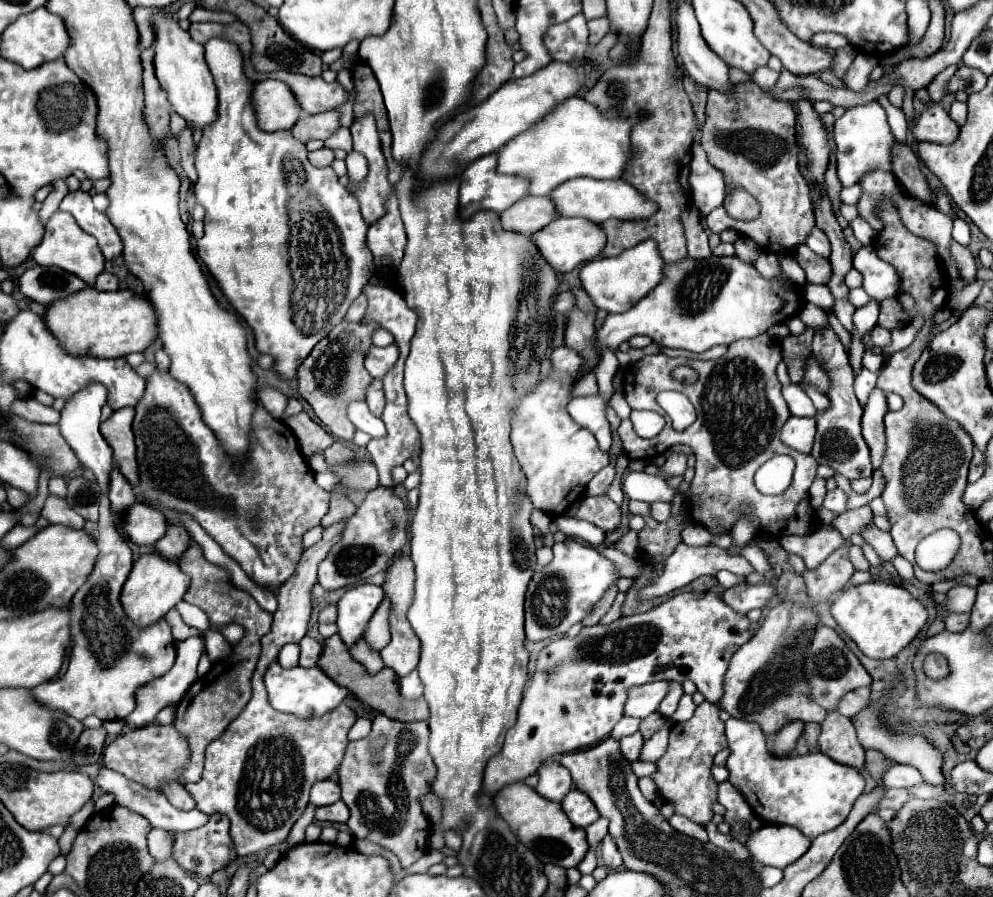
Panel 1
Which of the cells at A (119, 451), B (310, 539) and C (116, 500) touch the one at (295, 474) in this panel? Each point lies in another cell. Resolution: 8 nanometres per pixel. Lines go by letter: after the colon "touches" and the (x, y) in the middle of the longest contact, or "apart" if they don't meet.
A: touches (135, 447)
B: touches (303, 535)
C: touches (134, 492)

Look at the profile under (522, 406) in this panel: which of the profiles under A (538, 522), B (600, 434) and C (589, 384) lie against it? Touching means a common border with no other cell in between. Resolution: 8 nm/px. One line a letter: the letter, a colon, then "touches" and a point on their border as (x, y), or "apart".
A: touches (544, 512)
B: touches (584, 427)
C: touches (576, 381)

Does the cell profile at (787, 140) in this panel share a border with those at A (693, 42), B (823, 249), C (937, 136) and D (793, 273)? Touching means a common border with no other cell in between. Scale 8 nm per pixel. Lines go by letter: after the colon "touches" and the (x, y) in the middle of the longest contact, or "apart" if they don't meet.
A: touches (723, 92)
B: touches (808, 235)
C: apart
D: touches (785, 252)

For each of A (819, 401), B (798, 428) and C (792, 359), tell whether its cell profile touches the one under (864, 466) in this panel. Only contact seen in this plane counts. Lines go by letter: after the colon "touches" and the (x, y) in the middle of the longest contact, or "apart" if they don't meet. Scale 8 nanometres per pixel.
A: touches (829, 405)
B: touches (814, 435)
C: touches (811, 342)

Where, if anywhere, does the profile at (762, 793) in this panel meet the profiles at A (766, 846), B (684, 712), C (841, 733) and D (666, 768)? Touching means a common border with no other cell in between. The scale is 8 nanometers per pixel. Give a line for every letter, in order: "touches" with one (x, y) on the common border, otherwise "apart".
A: touches (790, 825)
B: apart
C: touches (839, 762)
D: touches (725, 734)

